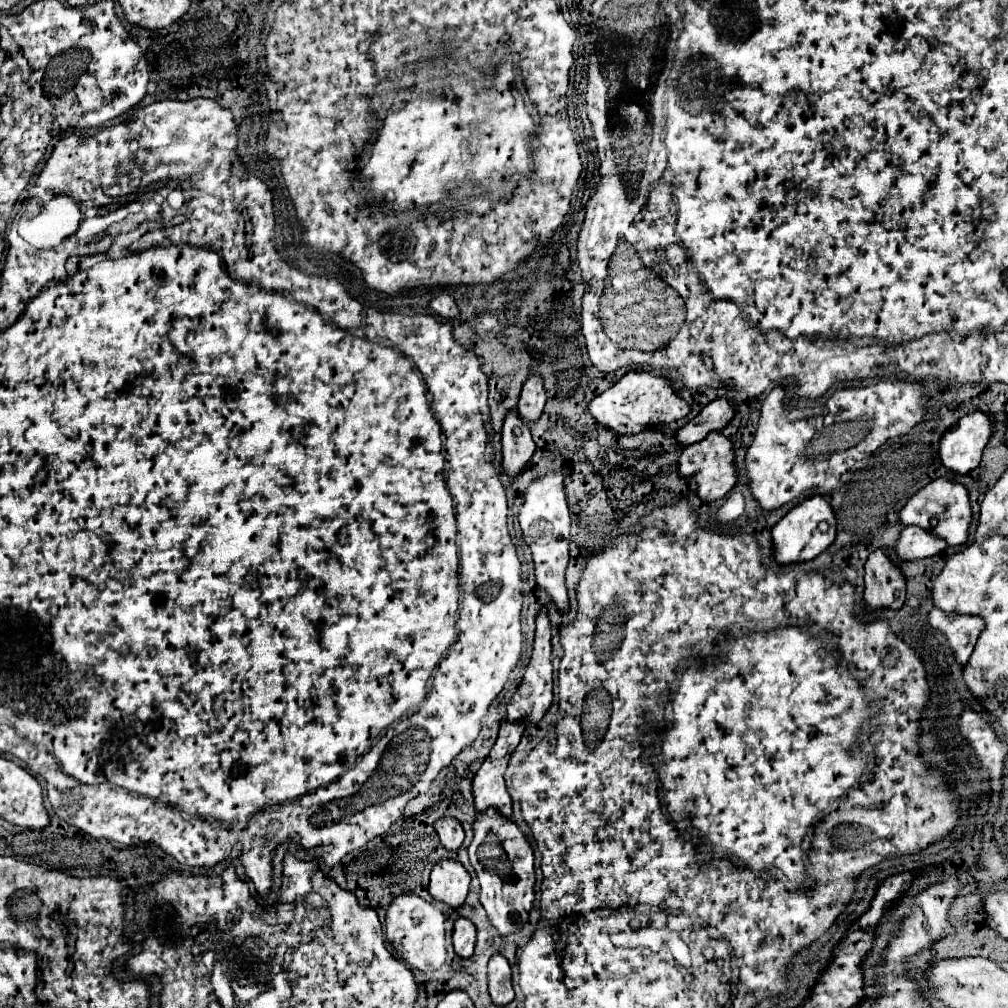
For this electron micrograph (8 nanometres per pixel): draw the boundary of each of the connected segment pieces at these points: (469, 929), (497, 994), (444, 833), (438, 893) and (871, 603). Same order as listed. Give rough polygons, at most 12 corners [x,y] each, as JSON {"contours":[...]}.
{"contours":[[[470,919],[454,923],[454,951],[470,957],[476,945],[476,927]],[[504,955],[490,959],[490,997],[498,1007],[514,999],[512,971]],[[442,817],[434,829],[448,851],[464,841],[458,819]],[[442,859],[428,891],[436,901],[460,907],[470,875],[462,863]],[[886,549],[866,561],[866,609],[900,609],[904,573]]]}

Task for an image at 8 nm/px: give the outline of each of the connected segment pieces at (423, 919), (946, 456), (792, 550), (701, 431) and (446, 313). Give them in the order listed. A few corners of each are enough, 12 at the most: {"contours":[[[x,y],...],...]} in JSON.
{"contours":[[[400,895],[386,909],[386,939],[410,967],[446,961],[436,905]],[[986,411],[962,417],[940,441],[942,465],[976,469],[994,431]],[[806,499],[774,525],[778,563],[814,559],[836,537],[832,505]],[[714,399],[676,439],[680,445],[722,431],[734,417],[732,399]],[[448,293],[432,297],[430,307],[444,319],[456,319],[458,307]]]}

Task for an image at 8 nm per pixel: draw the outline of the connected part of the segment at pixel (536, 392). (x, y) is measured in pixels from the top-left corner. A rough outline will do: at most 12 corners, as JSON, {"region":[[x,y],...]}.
{"region":[[530,375],[518,401],[520,417],[536,421],[546,403],[542,375]]}

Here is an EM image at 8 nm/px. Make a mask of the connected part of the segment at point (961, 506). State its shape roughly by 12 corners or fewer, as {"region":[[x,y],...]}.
{"region":[[934,479],[904,505],[900,523],[964,545],[968,489]]}

